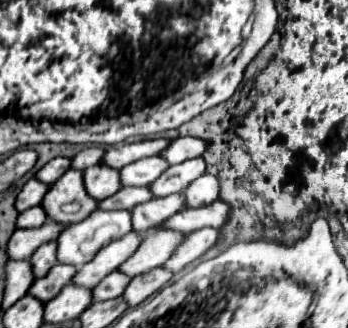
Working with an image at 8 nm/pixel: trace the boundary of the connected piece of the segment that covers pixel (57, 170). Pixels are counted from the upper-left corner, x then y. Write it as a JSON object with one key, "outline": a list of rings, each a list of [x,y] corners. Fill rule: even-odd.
{"outline":[[[59,157],[59,159],[53,159],[53,161],[49,161],[41,171],[37,171],[37,179],[39,181],[43,181],[43,183],[47,183],[47,185],[53,185],[65,171],[69,171],[71,169],[71,159],[67,159],[67,157]]]}

